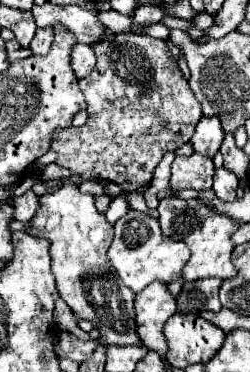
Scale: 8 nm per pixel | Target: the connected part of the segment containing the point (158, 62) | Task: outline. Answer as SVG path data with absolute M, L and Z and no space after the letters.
M109 30L109 34L105 34L105 42L97 42L93 50L97 54L97 66L89 76L79 80L87 100L87 124L81 128L71 126L69 130L59 130L53 138L51 150L59 154L57 164L75 174L91 170L101 178L119 184L123 192L137 192L143 186L151 186L153 172L163 154L181 148L193 136L197 122L203 118L201 106L195 100L189 82L183 78L177 60L173 60L165 40L133 32L115 36Z

